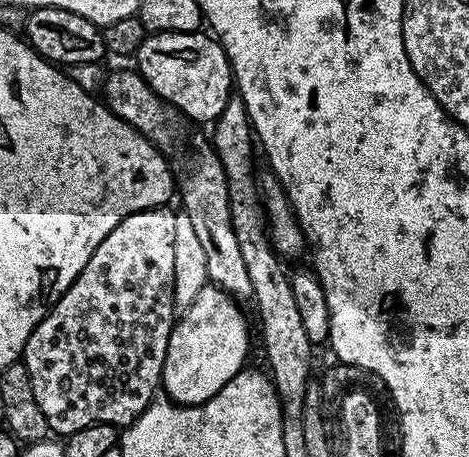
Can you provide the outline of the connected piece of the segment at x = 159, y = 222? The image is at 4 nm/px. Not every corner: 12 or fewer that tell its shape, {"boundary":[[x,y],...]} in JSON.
{"boundary":[[168,206],[118,222],[26,342],[57,437],[157,399]]}

